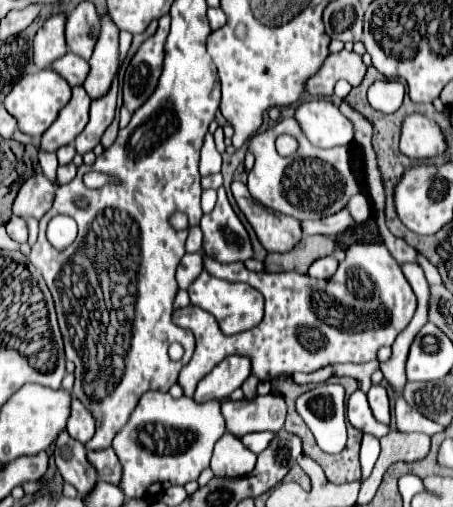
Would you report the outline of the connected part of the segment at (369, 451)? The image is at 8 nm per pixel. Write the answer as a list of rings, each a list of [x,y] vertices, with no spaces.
[[[364,433],[360,447],[361,483],[369,477],[380,454],[380,442],[374,435]]]

